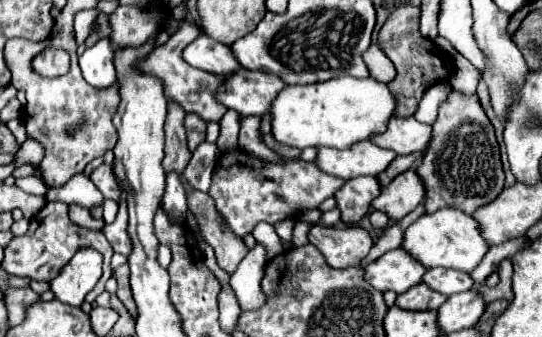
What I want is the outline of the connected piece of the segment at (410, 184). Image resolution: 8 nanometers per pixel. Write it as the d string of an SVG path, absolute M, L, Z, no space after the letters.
M411 168L399 174L389 186L381 190L381 194L373 200L373 208L385 212L391 220L401 220L411 210L415 210L423 198L425 186L417 176L417 172Z

